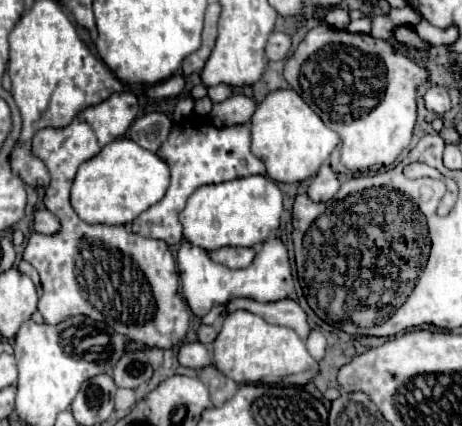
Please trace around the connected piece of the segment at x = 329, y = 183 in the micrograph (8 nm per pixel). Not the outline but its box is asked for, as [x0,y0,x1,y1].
[307,164,341,202]

